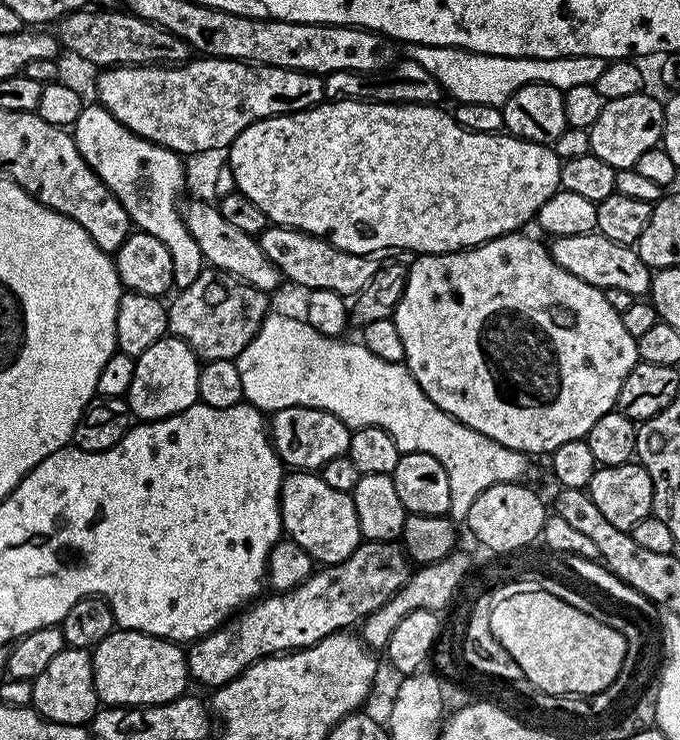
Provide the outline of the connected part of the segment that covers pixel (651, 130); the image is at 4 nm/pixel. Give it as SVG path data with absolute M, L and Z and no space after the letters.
M647 91L630 94L627 98L614 98L602 106L602 114L598 114L598 122L588 129L590 134L591 155L602 158L602 162L610 162L617 170L635 168L638 158L646 154L646 150L657 147L664 139L664 104L648 96Z

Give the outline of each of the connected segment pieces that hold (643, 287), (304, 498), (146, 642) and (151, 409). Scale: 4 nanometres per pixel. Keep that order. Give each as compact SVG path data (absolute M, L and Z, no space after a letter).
M596 232L557 236L551 243L550 251L554 262L558 262L558 266L562 266L562 270L574 274L574 278L582 278L582 282L586 282L590 286L601 290L605 288L626 290L634 298L647 293L652 287L653 273L642 262L635 247L610 242L610 238Z
M292 470L285 475L280 487L280 523L287 539L298 542L298 546L302 546L302 550L306 550L313 561L324 566L350 558L350 554L354 554L354 550L362 542L358 514L354 510L351 495L342 490L330 490L330 486L326 486L326 482L316 472Z
M120 628L102 638L91 653L96 699L101 705L138 708L146 704L165 704L189 691L188 657L177 641Z
M165 334L161 340L154 342L154 346L150 346L150 350L135 357L135 362L134 382L130 382L126 399L137 421L161 420L178 414L199 401L201 361L192 352L192 348L186 346L186 342L182 342L177 336Z

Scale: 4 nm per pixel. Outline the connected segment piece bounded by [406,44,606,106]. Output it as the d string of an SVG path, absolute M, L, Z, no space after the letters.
M408 44L406 50L407 59L418 62L418 66L423 66L438 82L444 87L445 93L449 97L453 96L453 101L462 104L495 104L502 106L518 90L527 84L549 84L558 89L566 89L570 86L586 86L595 84L602 74L606 61L597 56L563 56L553 60L536 60L532 56L491 56L485 52L472 52L469 48L447 48L437 44Z

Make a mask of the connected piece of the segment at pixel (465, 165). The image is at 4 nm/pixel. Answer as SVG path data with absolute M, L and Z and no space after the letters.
M334 100L317 104L304 112L293 112L290 116L271 116L254 122L238 138L234 138L227 149L226 166L234 174L236 191L240 192L258 210L268 215L273 225L285 228L299 228L328 241L344 252L358 256L372 256L383 248L409 248L412 254L435 254L437 252L458 252L474 248L508 232L519 232L524 223L535 221L536 212L560 187L560 161L549 145L519 140L511 134L478 134L466 130L456 122L455 115L443 112L435 104L373 104L371 100Z

